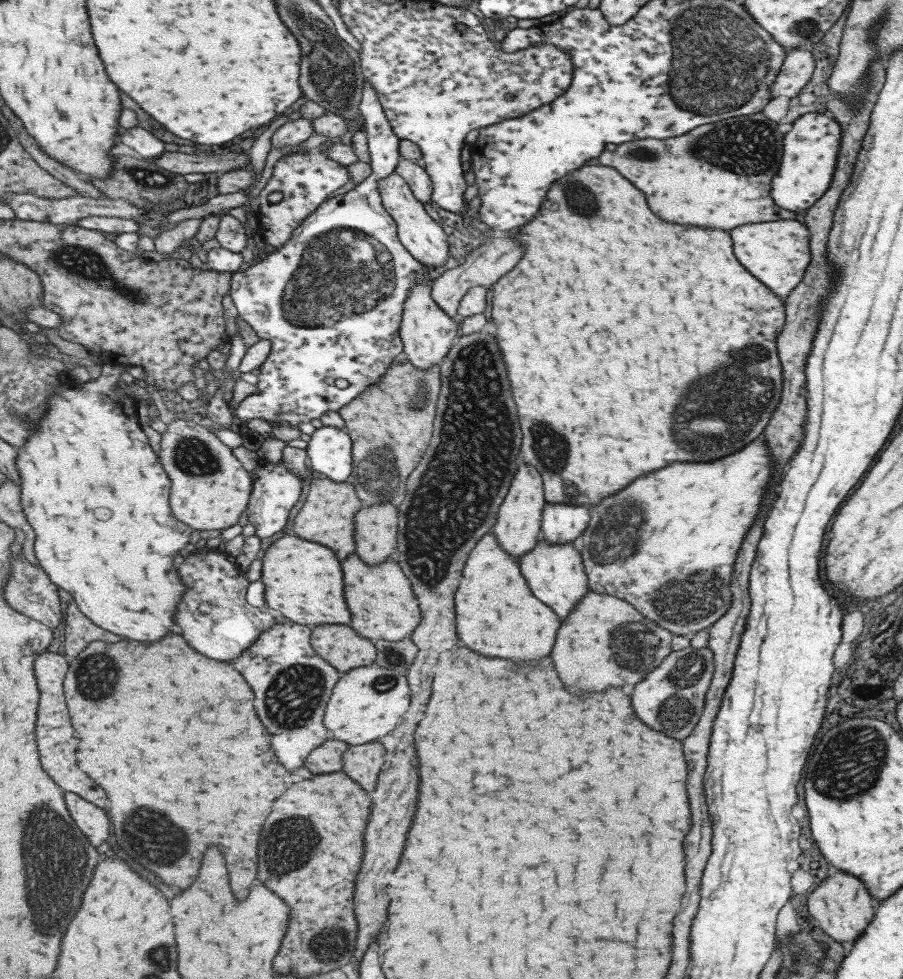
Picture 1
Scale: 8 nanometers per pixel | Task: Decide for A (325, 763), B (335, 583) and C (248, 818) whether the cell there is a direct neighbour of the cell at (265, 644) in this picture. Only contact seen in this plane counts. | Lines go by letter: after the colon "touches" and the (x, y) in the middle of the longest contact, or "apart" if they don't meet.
A: touches (314, 749)
B: touches (300, 623)
C: touches (273, 738)

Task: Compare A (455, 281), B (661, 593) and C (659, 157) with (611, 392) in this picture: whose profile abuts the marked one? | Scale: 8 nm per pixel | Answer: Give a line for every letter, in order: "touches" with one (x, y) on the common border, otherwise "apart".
A: touches (511, 267)
B: touches (673, 462)
C: touches (650, 209)

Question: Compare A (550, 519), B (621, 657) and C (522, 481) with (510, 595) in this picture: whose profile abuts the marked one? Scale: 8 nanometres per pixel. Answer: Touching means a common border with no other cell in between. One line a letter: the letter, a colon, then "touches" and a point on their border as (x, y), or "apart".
A: apart
B: touches (554, 638)
C: touches (502, 548)

